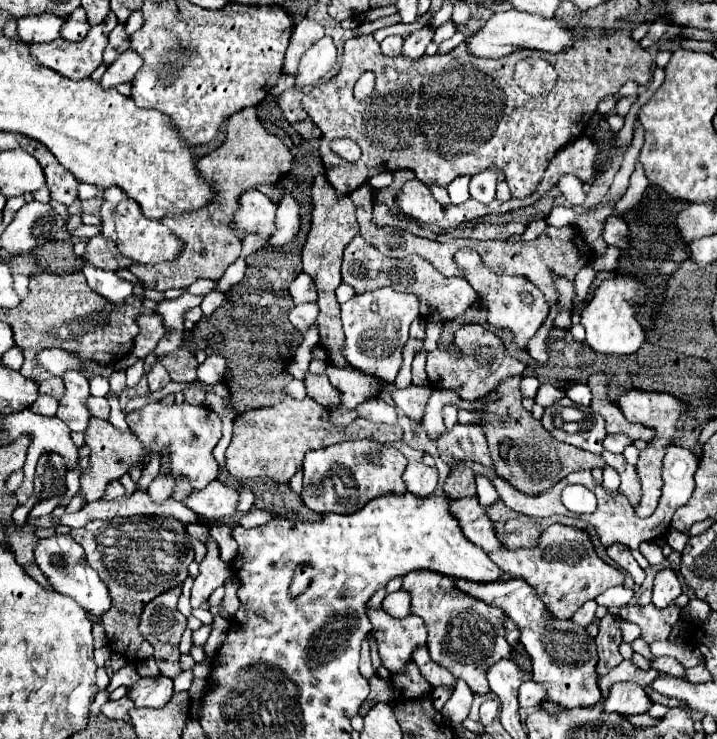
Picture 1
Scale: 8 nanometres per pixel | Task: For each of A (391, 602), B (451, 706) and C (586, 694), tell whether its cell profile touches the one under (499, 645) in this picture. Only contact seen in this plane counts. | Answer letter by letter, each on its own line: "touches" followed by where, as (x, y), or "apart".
A: touches (410, 598)
B: touches (467, 685)
C: touches (478, 598)

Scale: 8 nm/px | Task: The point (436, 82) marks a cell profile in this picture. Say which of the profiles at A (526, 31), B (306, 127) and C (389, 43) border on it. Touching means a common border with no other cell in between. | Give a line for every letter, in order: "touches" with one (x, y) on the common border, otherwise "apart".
A: touches (519, 50)
B: touches (316, 125)
C: touches (385, 54)

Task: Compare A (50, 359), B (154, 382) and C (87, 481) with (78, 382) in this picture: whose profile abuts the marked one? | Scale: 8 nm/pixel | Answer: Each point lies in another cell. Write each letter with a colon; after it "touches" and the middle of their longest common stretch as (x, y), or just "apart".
A: touches (68, 369)
B: apart
C: touches (87, 424)

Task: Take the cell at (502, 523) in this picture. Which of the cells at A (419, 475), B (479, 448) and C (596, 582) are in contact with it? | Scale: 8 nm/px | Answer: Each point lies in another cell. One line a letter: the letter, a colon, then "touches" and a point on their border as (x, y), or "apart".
A: apart
B: apart
C: touches (565, 525)

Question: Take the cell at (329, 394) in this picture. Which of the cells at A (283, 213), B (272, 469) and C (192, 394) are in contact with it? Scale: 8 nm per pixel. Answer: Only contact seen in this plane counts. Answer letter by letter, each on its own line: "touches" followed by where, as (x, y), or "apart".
A: apart
B: touches (316, 401)
C: apart

